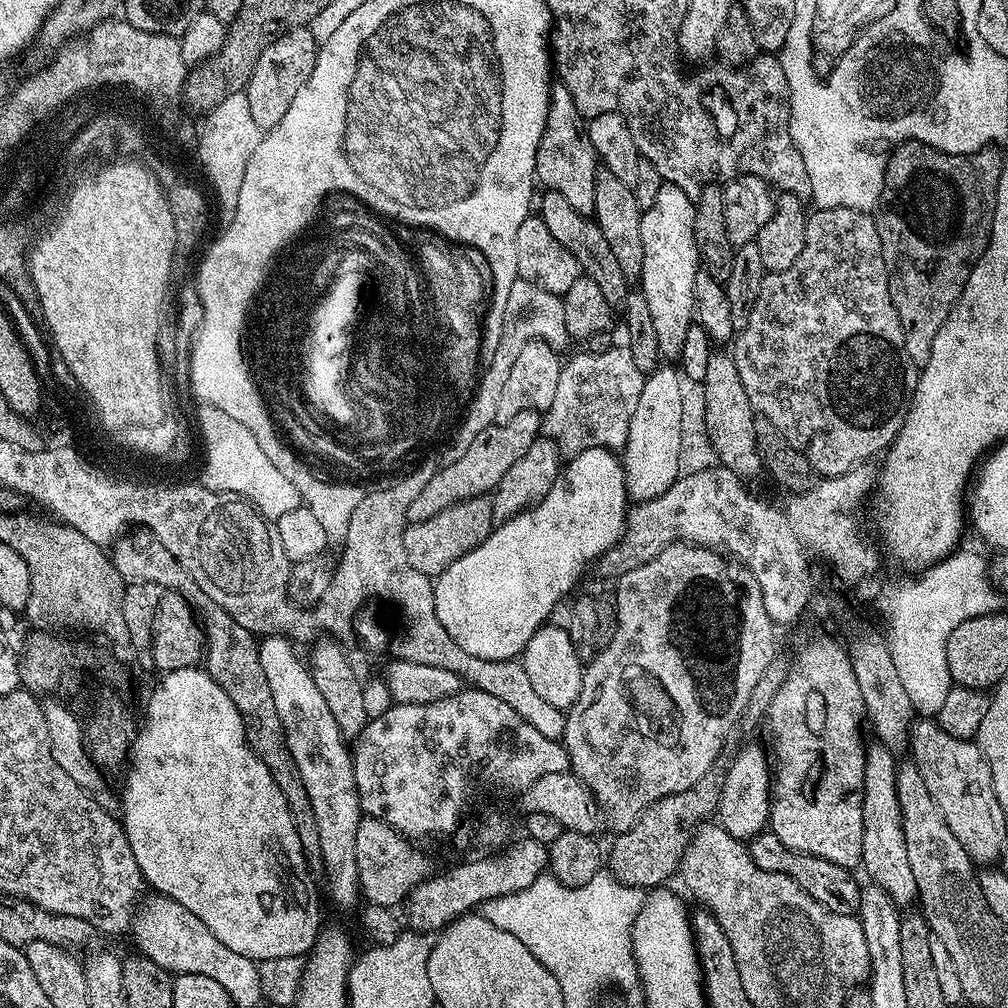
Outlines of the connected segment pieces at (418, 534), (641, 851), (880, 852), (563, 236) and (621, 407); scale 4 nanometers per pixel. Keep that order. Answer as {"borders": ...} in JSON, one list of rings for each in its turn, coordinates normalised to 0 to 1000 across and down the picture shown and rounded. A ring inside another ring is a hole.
{"borders":[[[[487,491],[462,494],[442,506],[438,506],[438,510],[431,510],[431,514],[423,514],[414,520],[406,519],[399,534],[399,542],[403,542],[403,558],[413,567],[430,573],[438,571],[447,560],[454,558],[454,554],[458,554],[458,550],[475,542],[488,529],[489,523]]],[[[707,764],[696,768],[685,784],[677,784],[673,788],[665,788],[661,792],[653,792],[627,816],[620,825],[614,826],[607,837],[607,846],[602,846],[601,861],[607,870],[626,881],[651,883],[658,873],[670,870],[675,864],[677,847],[681,839],[687,835],[690,822],[703,813],[702,810],[714,800],[714,785],[718,779],[718,766]]],[[[865,736],[857,744],[857,783],[855,784],[855,851],[856,864],[861,864],[861,873],[870,877],[879,887],[883,887],[890,899],[905,899],[910,896],[911,886],[907,867],[903,864],[903,854],[899,847],[899,831],[895,827],[895,804],[891,800],[891,780],[889,779],[890,747],[878,738]]],[[[541,189],[539,193],[540,195],[537,198],[535,195],[534,198],[534,212],[542,220],[546,232],[550,232],[550,236],[558,240],[558,244],[562,244],[562,248],[565,248],[569,256],[573,256],[573,264],[577,267],[578,273],[584,274],[592,282],[593,288],[597,288],[597,292],[600,293],[601,300],[609,304],[614,303],[624,292],[625,278],[617,272],[617,267],[605,248],[605,240],[601,240],[601,235],[598,234],[590,217],[587,214],[573,212],[573,208],[569,208],[569,204],[565,204],[565,200],[558,196],[558,192]]],[[[608,343],[597,351],[589,351],[582,347],[576,347],[567,358],[561,360],[556,367],[554,375],[554,388],[550,390],[550,399],[546,399],[543,409],[538,413],[538,429],[543,436],[550,438],[553,444],[561,453],[566,454],[576,448],[576,446],[585,446],[586,444],[602,444],[604,446],[618,445],[621,438],[621,431],[625,431],[625,415],[629,411],[629,406],[633,403],[633,395],[637,392],[637,383],[639,382],[640,370],[629,361],[629,355],[623,350],[622,344]]]]}

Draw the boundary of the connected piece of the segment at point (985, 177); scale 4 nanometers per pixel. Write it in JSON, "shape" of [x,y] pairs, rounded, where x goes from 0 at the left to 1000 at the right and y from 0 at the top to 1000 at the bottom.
{"shape":[[[900,139],[888,147],[881,157],[881,165],[877,170],[877,190],[873,194],[873,201],[871,203],[873,214],[870,213],[868,219],[871,224],[873,239],[875,240],[877,259],[881,265],[883,296],[887,300],[887,308],[891,308],[891,319],[895,319],[895,331],[899,339],[899,351],[903,351],[903,355],[910,363],[916,363],[923,359],[923,347],[927,343],[927,335],[931,331],[931,327],[935,327],[935,319],[938,319],[942,308],[950,300],[950,296],[962,276],[964,265],[974,256],[974,252],[980,243],[980,237],[984,231],[984,213],[986,212],[986,204],[988,203],[990,177],[994,173],[994,165],[998,161],[997,156],[992,156],[988,151],[991,150],[987,146],[983,146],[976,147],[973,151],[967,151],[961,155],[943,155],[938,151],[927,149],[910,139]]]}

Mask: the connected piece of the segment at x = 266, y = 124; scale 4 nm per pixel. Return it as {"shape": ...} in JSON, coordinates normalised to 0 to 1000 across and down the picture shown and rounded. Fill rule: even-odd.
{"shape":[[[309,27],[290,28],[280,34],[264,50],[260,50],[260,58],[252,65],[250,75],[246,79],[244,92],[248,101],[249,116],[259,129],[270,127],[288,109],[288,101],[296,94],[296,89],[304,85],[308,73],[313,64],[315,39]]]}

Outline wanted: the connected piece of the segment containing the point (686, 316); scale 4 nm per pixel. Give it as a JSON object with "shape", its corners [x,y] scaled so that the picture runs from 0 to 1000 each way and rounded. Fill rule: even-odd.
{"shape":[[[660,182],[653,188],[653,196],[649,196],[649,204],[638,207],[637,210],[637,268],[633,275],[634,289],[638,290],[642,302],[645,304],[645,313],[653,330],[653,343],[656,354],[663,359],[674,358],[677,351],[677,339],[681,336],[681,327],[688,319],[690,301],[688,300],[688,276],[695,269],[696,259],[694,249],[688,236],[688,212],[690,202],[683,195],[680,188]]]}

